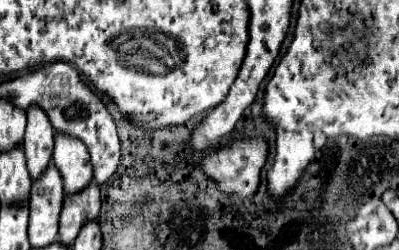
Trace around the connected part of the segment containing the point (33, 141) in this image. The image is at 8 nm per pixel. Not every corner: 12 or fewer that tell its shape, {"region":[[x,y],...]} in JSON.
{"region":[[37,104],[27,108],[23,148],[33,180],[51,162],[55,130]]}

